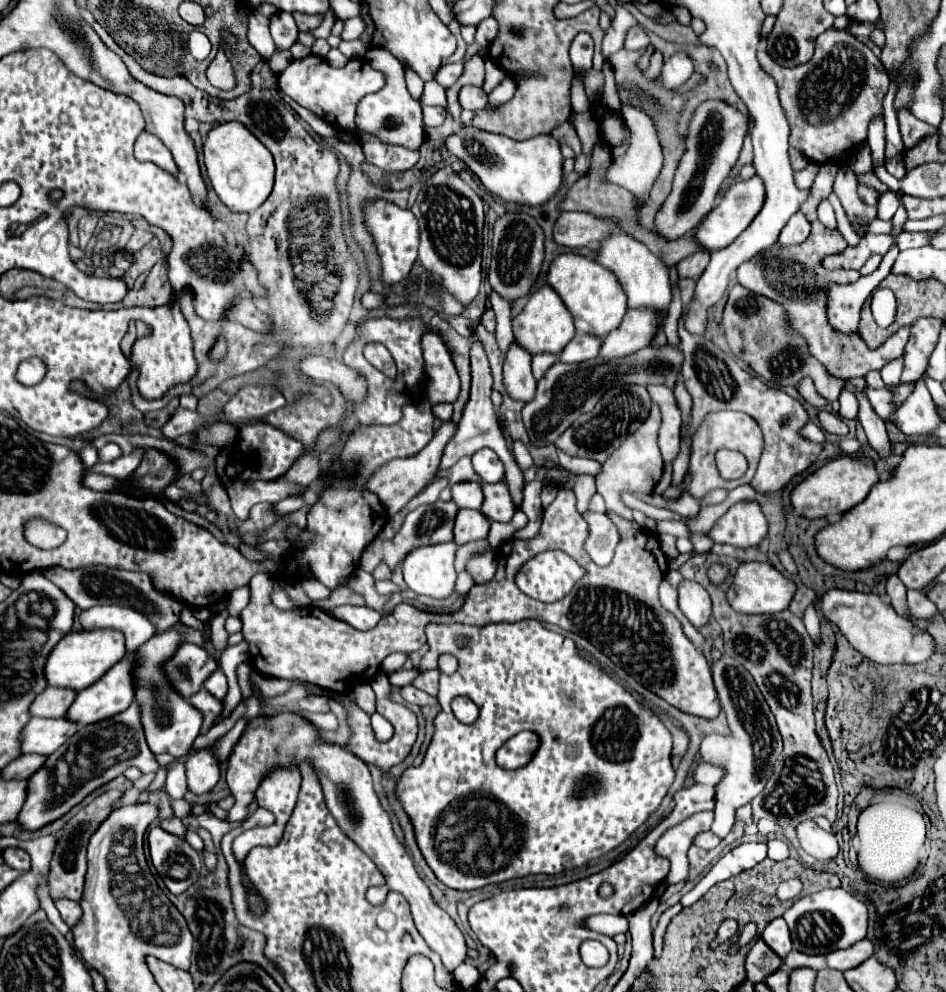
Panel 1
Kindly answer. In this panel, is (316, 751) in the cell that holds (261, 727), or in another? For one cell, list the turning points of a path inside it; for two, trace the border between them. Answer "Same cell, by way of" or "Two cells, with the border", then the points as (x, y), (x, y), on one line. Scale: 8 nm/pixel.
Same cell, by way of (286, 744)

